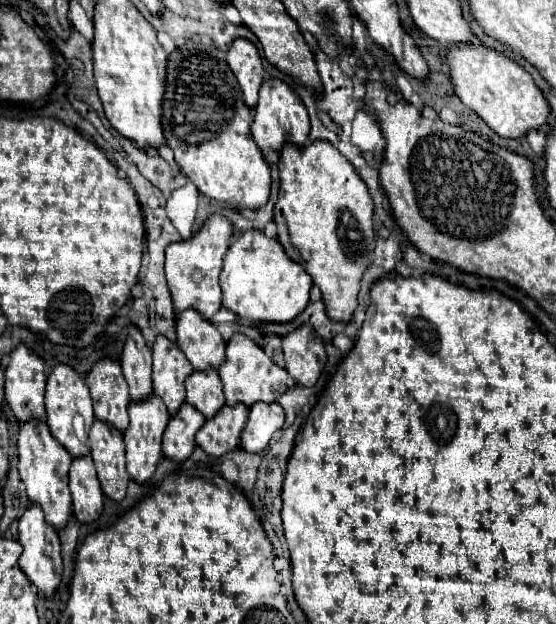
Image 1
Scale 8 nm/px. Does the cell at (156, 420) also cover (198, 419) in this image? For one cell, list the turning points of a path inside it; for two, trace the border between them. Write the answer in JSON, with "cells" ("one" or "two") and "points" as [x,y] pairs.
{"cells":"two","points":[[163,456],[161,442],[165,428],[167,427],[168,421],[170,420],[171,416]]}

